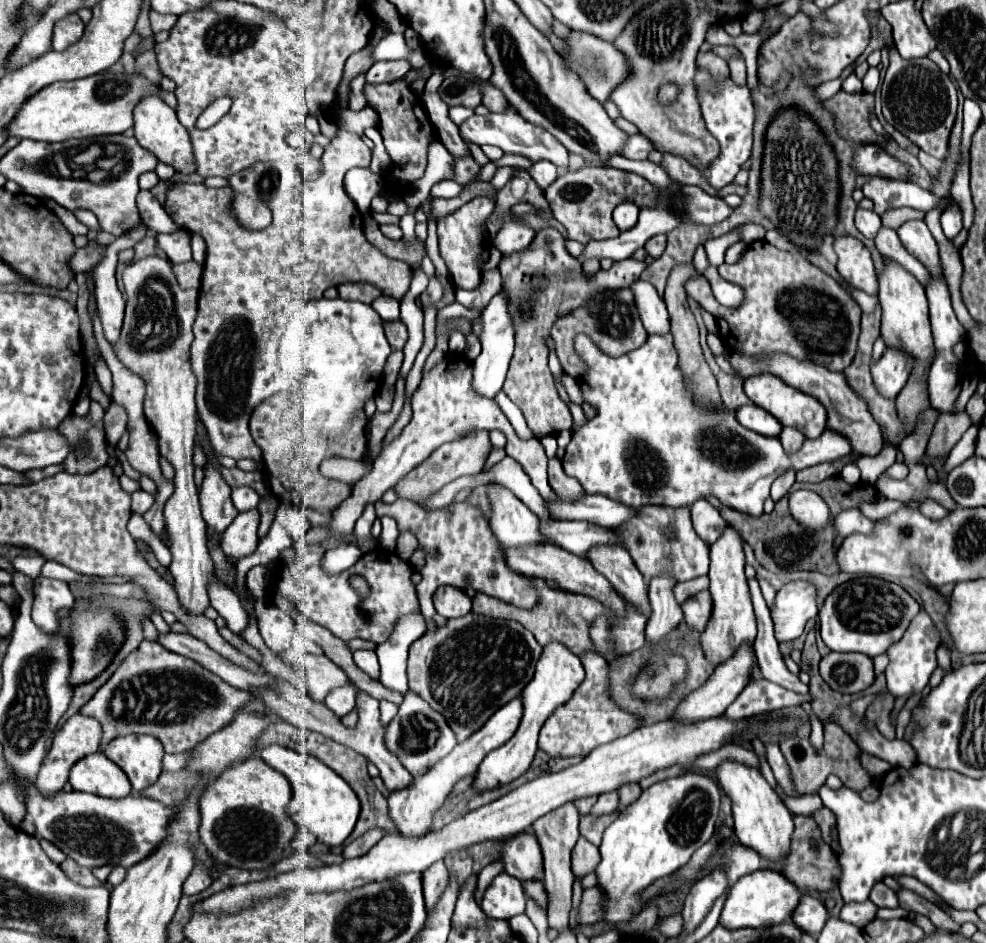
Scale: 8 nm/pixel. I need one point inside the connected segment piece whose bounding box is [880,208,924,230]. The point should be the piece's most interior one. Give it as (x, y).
(895, 218)

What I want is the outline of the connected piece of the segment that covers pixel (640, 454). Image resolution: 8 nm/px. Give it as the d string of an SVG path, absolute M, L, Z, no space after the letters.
M672 332L652 334L644 346L618 358L600 352L586 334L576 336L574 350L586 366L586 372L578 380L582 400L596 408L596 416L574 432L572 442L568 444L562 458L562 466L564 472L576 478L590 494L604 494L632 508L642 504L690 506L698 498L712 494L730 508L760 516L762 504L770 496L770 486L778 476L788 470L804 470L822 462L834 462L852 452L850 442L844 436L826 430L820 434L820 438L806 440L798 452L788 454L780 438L752 432L736 420L734 410L726 408L724 404L714 406L710 400L696 398L692 394L692 386L678 366L678 352Z

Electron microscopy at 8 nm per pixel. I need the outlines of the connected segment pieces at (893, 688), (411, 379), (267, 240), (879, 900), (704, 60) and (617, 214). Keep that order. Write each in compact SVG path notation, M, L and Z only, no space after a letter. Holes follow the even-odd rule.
M922 610L914 620L912 624L908 626L906 634L902 636L900 642L892 644L890 650L888 650L888 656L890 656L890 664L886 668L886 680L888 680L888 690L890 694L894 696L912 696L912 694L920 694L932 672L936 670L936 648L938 648L938 632L930 620L930 616Z
M424 328L424 332L426 332L426 344L424 344L424 346L422 346L422 350L418 352L418 356L416 356L416 360L414 360L414 366L412 366L412 370L410 370L408 378L406 378L406 392L408 392L408 396L412 396L412 392L416 390L416 386L420 384L420 380L422 380L422 368L424 368L424 362L426 362L428 354L432 352L434 342L436 342L434 328Z
M338 130L338 136L324 148L322 154L322 174L316 180L303 181L298 188L294 188L290 194L278 196L270 202L270 210L274 214L272 224L264 230L252 232L244 230L230 214L228 204L232 200L232 188L210 188L206 184L188 184L188 182L176 182L166 192L166 204L164 210L172 216L172 220L194 234L200 234L206 242L206 262L204 262L204 276L200 286L200 298L198 298L198 316L194 322L194 342L190 346L190 364L198 378L196 388L196 406L200 422L206 428L208 442L210 442L210 456L204 466L204 482L200 486L200 506L202 516L210 528L214 528L218 534L222 534L232 520L236 518L238 510L232 504L230 498L230 486L224 484L224 478L218 470L218 458L230 456L230 458L254 458L262 462L262 452L256 446L256 442L250 436L248 422L252 410L266 400L268 396L280 392L278 390L278 378L272 376L272 370L268 372L268 358L272 360L272 348L268 350L266 344L272 336L272 330L276 328L276 306L282 306L284 300L316 300L322 298L326 288L340 286L344 282L368 282L380 288L382 294L396 296L396 300L402 300L408 292L410 280L412 280L412 268L410 264L402 260L388 258L382 254L376 246L372 246L364 232L362 232L362 214L352 202L352 198L344 190L344 174L354 166L370 166L372 152L362 142L360 136ZM248 324L254 324L254 332L248 330Z
M878 882L872 892L870 892L870 900L878 906L878 908L898 908L898 898L896 892L890 890L886 884Z
M710 52L698 54L698 60L696 62L698 62L700 68L710 70L716 78L726 78L728 76L728 64L726 64L726 60L722 60L722 58L718 58L718 56L710 54Z
M622 202L616 206L614 210L614 222L620 230L630 230L636 226L638 222L638 208L632 202Z

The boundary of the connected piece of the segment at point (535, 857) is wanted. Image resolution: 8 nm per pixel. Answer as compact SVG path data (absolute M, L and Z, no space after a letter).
M520 832L514 838L502 842L498 860L502 862L504 872L516 876L522 882L542 876L542 852L532 832Z

